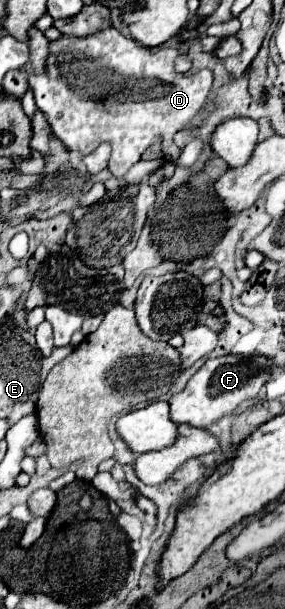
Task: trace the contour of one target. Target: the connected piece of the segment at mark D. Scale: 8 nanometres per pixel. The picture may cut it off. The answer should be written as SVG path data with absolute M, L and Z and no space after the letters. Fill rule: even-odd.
M113 27L83 39L61 37L51 41L49 49L47 73L31 75L29 87L37 107L47 115L55 137L67 151L85 157L101 143L109 143L109 171L115 177L125 175L155 141L161 141L163 157L175 161L173 135L189 127L207 105L213 85L211 69L179 73L175 69L175 59L183 55L181 51L163 47L157 53L149 53ZM65 73L73 77L65 77ZM93 73L95 77L89 77L85 83L81 81L81 75Z

